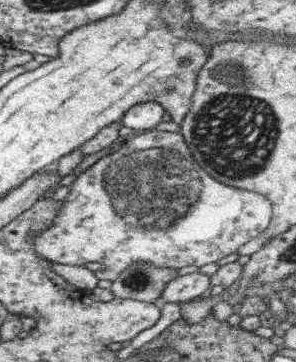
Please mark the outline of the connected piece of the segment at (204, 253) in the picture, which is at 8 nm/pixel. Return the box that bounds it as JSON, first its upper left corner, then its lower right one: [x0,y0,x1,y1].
[33,130,272,282]

